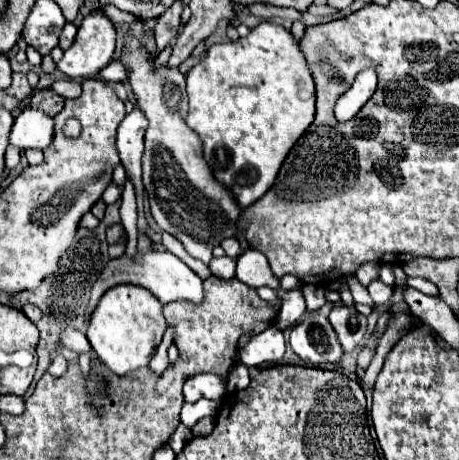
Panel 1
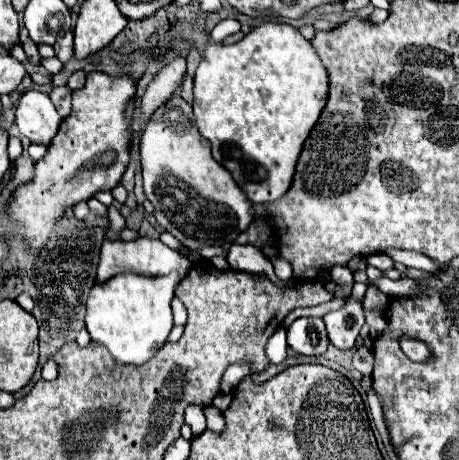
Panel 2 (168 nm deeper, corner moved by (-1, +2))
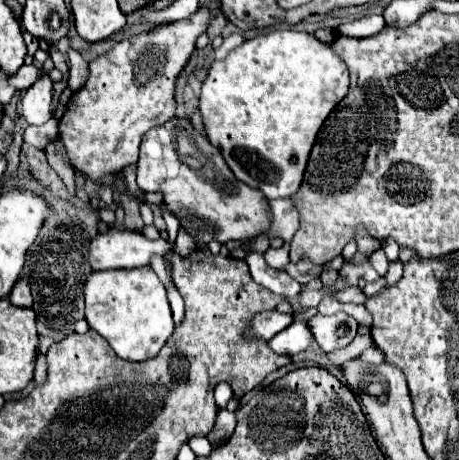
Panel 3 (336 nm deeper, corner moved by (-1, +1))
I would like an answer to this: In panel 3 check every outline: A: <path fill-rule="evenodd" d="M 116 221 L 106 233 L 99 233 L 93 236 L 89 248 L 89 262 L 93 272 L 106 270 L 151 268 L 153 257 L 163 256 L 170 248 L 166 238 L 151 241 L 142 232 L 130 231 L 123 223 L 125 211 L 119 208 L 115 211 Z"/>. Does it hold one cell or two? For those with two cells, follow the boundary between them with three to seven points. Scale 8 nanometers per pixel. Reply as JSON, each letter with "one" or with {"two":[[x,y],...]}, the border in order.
{"A":"one"}

